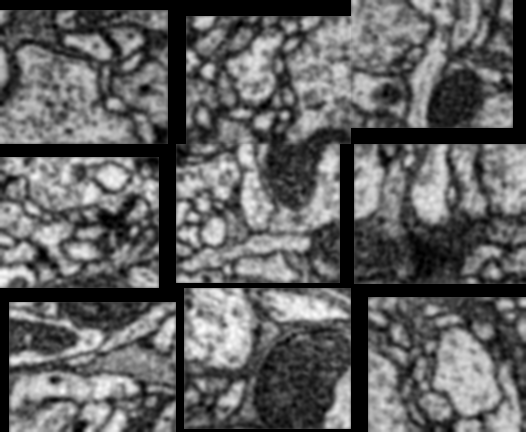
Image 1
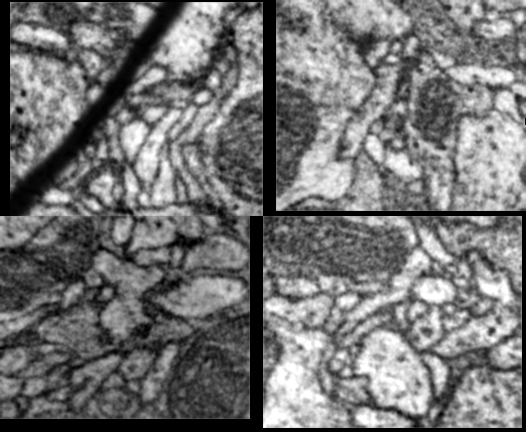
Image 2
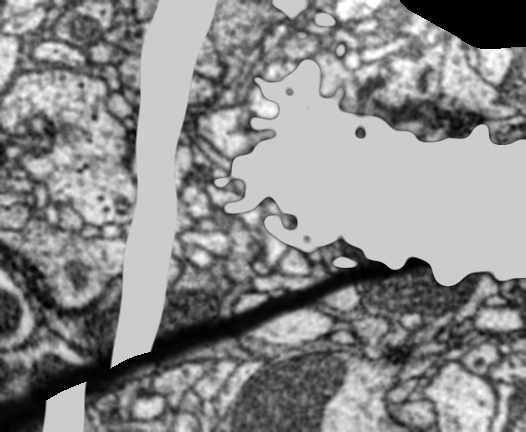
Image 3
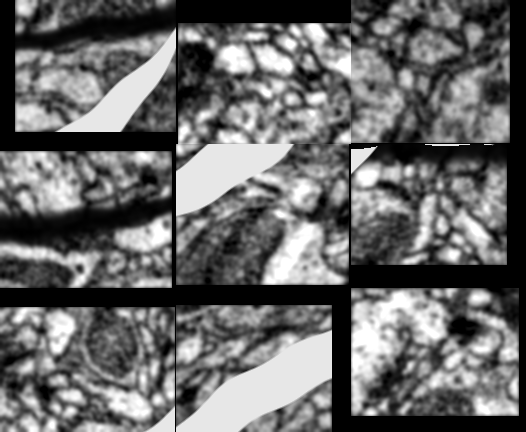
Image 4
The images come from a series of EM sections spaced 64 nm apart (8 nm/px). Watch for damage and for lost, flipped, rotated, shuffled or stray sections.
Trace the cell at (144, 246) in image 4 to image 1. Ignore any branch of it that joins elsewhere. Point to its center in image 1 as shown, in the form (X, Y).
(214, 231)

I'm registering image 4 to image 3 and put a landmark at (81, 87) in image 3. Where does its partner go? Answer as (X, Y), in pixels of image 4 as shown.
(366, 60)

